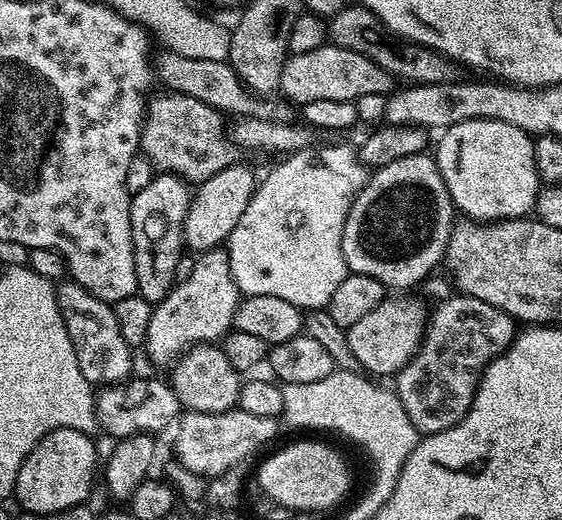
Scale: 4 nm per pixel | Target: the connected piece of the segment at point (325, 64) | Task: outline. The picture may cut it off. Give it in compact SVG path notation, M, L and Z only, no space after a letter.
M327 44L312 48L312 52L290 54L282 69L278 90L288 101L298 102L297 105L303 107L312 100L354 102L360 96L389 95L395 86L396 79L384 72L380 64L372 64L368 56L360 56L360 52L348 52L348 48Z

